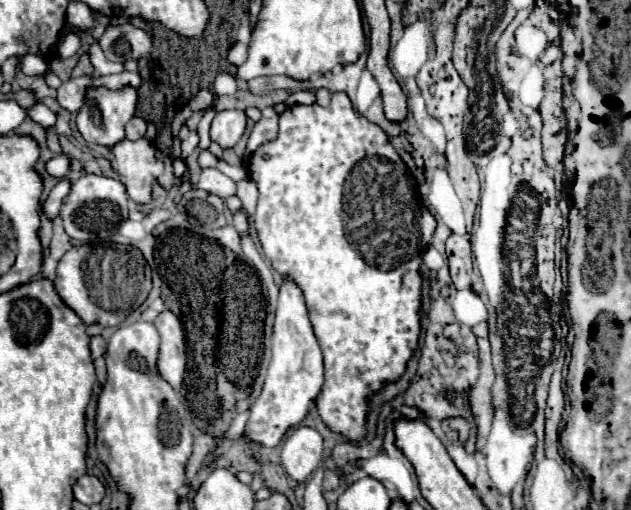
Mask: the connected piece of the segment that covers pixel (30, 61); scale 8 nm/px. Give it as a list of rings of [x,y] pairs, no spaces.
[[[28,54],[28,56],[24,56],[24,58],[20,60],[20,68],[22,68],[22,72],[24,72],[26,76],[42,76],[42,74],[46,74],[48,64],[46,64],[44,58]]]

